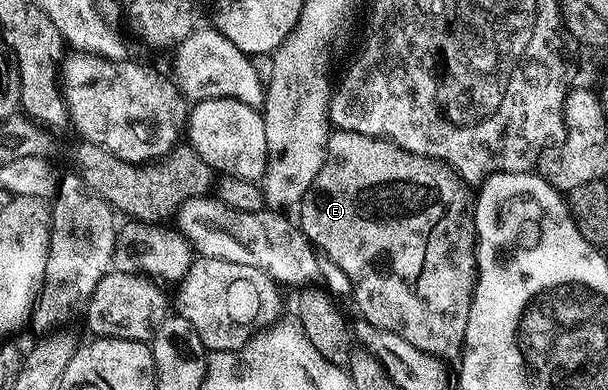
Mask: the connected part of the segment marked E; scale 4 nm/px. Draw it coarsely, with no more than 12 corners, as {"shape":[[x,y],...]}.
{"shape":[[334,130],[299,226],[360,318],[444,356],[473,300],[471,195]]}

